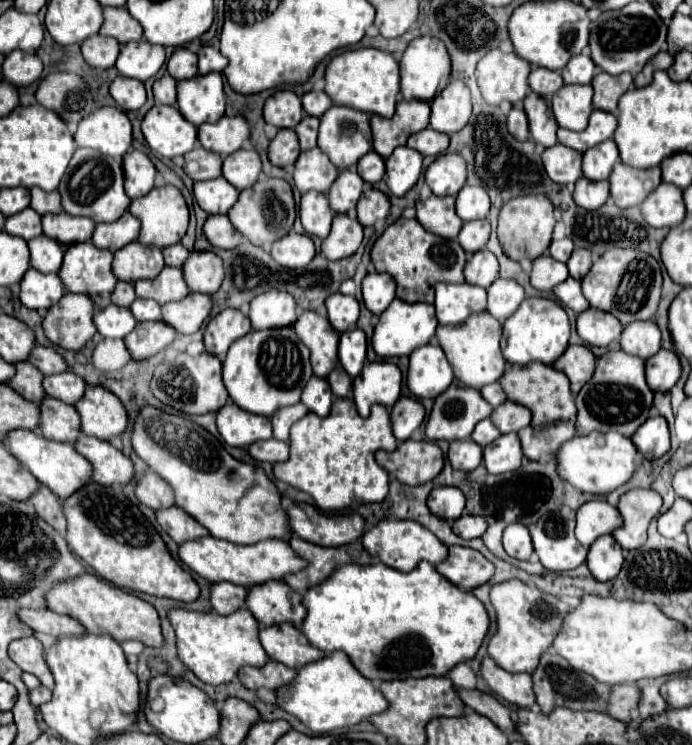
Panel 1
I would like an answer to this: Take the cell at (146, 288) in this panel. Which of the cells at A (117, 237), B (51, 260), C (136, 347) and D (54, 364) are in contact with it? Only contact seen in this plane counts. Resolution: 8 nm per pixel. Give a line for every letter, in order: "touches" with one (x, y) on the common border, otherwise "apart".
A: apart
B: apart
C: apart
D: apart

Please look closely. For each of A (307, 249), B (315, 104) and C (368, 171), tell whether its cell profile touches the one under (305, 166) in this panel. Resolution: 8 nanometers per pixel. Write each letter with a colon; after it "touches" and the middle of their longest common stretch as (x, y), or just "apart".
A: apart
B: apart
C: apart

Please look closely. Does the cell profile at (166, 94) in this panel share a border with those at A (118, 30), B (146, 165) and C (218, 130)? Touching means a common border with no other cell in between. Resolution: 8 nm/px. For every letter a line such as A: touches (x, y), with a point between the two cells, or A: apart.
A: apart
B: apart
C: apart

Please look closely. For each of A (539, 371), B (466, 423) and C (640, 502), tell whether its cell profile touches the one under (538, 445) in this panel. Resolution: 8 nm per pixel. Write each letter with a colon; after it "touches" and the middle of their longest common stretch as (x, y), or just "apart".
A: touches (550, 424)
B: apart
C: apart

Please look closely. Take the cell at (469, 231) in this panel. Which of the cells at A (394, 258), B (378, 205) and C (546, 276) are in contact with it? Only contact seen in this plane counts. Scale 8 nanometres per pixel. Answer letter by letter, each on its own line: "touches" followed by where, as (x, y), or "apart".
A: touches (462, 248)
B: apart
C: apart

